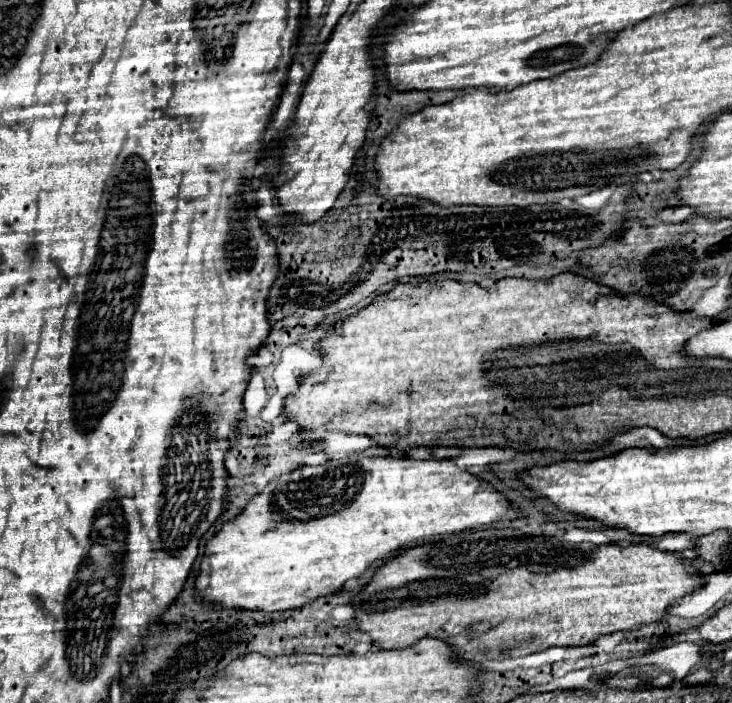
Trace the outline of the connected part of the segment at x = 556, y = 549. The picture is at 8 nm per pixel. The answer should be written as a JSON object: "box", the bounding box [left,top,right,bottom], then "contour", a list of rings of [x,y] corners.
{"box":[353,528,703,662],"contour":[[[485,528],[485,530],[471,530],[471,532],[461,532],[457,536],[437,540],[437,542],[423,542],[415,548],[407,548],[403,554],[397,558],[389,560],[377,574],[375,578],[353,598],[355,606],[355,618],[359,630],[371,634],[371,638],[381,644],[381,648],[407,648],[419,642],[419,638],[433,636],[447,640],[449,644],[455,646],[457,654],[463,656],[463,660],[471,662],[485,662],[485,660],[503,660],[505,658],[519,658],[527,656],[539,650],[545,650],[549,646],[585,646],[591,644],[595,638],[605,636],[605,634],[615,634],[621,630],[633,630],[639,628],[641,624],[651,624],[661,620],[671,608],[671,604],[687,594],[693,594],[695,590],[703,588],[703,576],[701,574],[689,574],[685,568],[685,558],[679,552],[667,552],[667,550],[657,550],[649,544],[629,544],[629,546],[619,546],[619,544],[591,544],[591,542],[581,542],[581,544],[555,544],[547,536],[531,536],[521,532],[519,528]]]}

